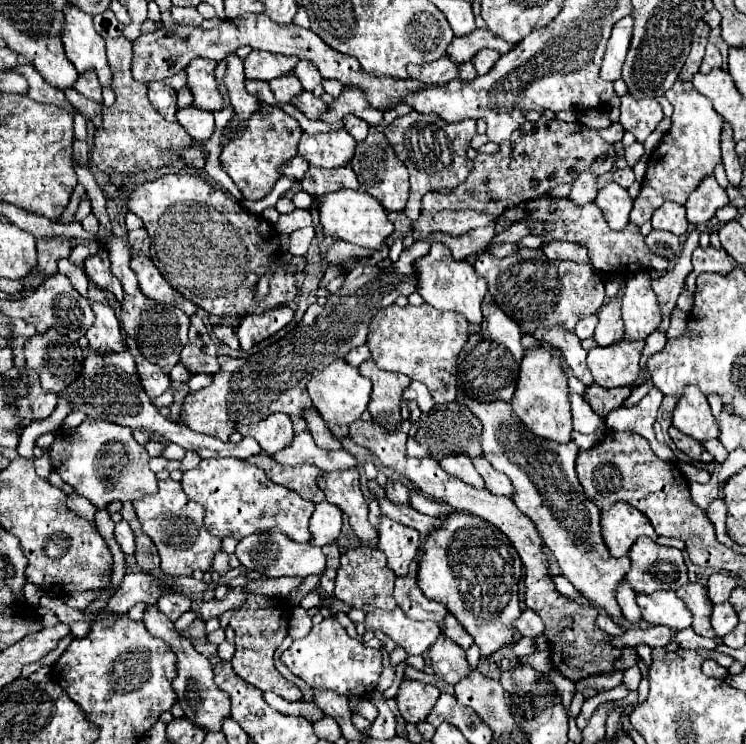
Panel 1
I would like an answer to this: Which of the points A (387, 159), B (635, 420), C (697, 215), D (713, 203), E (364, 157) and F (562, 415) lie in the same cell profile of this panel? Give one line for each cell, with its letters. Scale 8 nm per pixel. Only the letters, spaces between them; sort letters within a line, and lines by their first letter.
A E
B
C D
F

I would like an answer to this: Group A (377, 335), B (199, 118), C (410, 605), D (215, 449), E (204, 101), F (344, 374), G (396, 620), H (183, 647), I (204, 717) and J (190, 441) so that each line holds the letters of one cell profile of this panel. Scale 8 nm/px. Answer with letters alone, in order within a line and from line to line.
A
B
C
D J
E
F
G
H I

